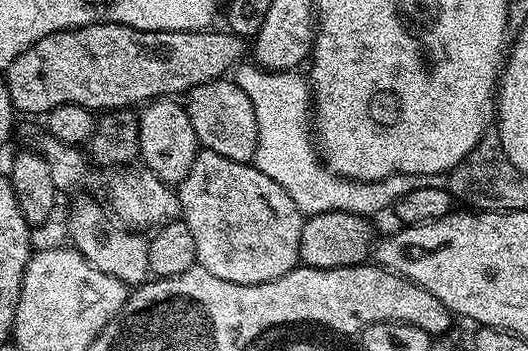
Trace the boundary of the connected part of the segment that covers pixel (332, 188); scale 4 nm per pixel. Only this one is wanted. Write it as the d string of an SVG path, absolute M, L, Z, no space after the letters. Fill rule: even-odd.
M253 62L243 63L237 72L236 83L256 110L258 145L252 163L296 202L303 217L343 212L374 218L377 212L389 213L395 202L412 190L446 187L443 174L392 174L379 180L349 180L336 175L322 163L312 135L312 93L307 77L298 70L267 72Z

